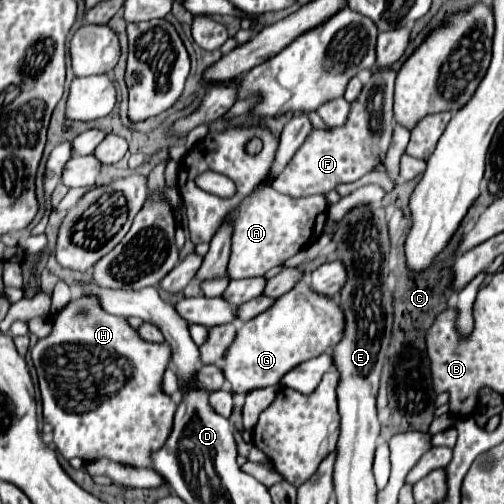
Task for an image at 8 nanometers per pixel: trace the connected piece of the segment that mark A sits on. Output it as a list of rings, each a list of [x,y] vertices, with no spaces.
[[[268,186],[244,198],[244,202],[232,214],[228,214],[228,218],[234,218],[232,254],[228,264],[230,280],[264,276],[274,266],[284,264],[288,258],[296,256],[300,250],[316,242],[316,238],[322,234],[326,226],[328,200],[324,194],[290,198],[278,194]]]

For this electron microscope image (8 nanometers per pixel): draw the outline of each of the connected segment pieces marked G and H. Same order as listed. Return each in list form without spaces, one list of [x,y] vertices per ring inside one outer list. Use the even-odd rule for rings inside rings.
[[[308,280],[298,282],[298,286],[280,296],[270,310],[244,322],[238,330],[232,350],[224,356],[224,374],[230,390],[238,394],[278,384],[282,376],[298,364],[330,352],[342,340],[344,328],[346,318],[340,302],[334,302],[330,296],[316,294]]]
[[[80,296],[80,298],[72,300],[62,310],[58,310],[54,316],[50,316],[50,324],[52,324],[50,336],[40,338],[36,342],[36,346],[32,348],[32,362],[34,362],[36,372],[38,372],[44,422],[52,426],[54,444],[56,444],[58,452],[66,460],[80,458],[84,462],[94,462],[98,458],[108,458],[108,460],[114,460],[114,462],[120,462],[120,464],[132,466],[132,468],[152,468],[152,454],[158,452],[166,444],[166,440],[168,440],[168,436],[172,432],[172,420],[174,420],[174,412],[176,412],[176,402],[162,390],[164,370],[166,370],[166,366],[170,362],[170,346],[148,342],[148,340],[140,338],[138,330],[132,328],[124,316],[114,316],[114,314],[108,314],[106,310],[102,310],[102,306],[100,306],[96,296]]]

